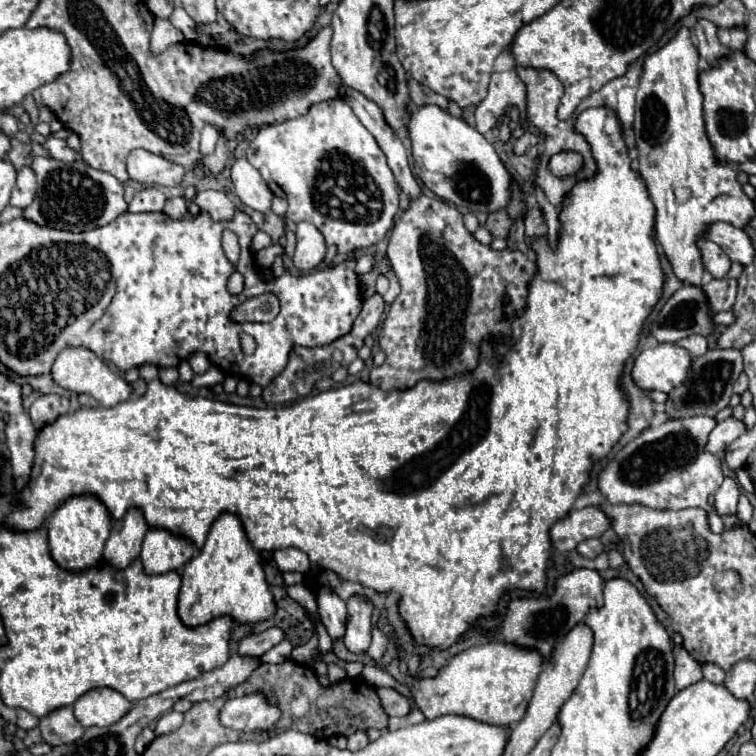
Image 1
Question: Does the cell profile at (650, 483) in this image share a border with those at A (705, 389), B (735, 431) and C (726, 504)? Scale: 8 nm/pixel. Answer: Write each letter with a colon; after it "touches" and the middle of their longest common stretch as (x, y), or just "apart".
A: touches (692, 415)
B: touches (708, 439)
C: touches (718, 487)

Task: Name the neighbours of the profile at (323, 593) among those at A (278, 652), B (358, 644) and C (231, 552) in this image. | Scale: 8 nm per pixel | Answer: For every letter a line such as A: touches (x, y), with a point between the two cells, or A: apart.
A: apart
B: touches (346, 619)
C: apart

